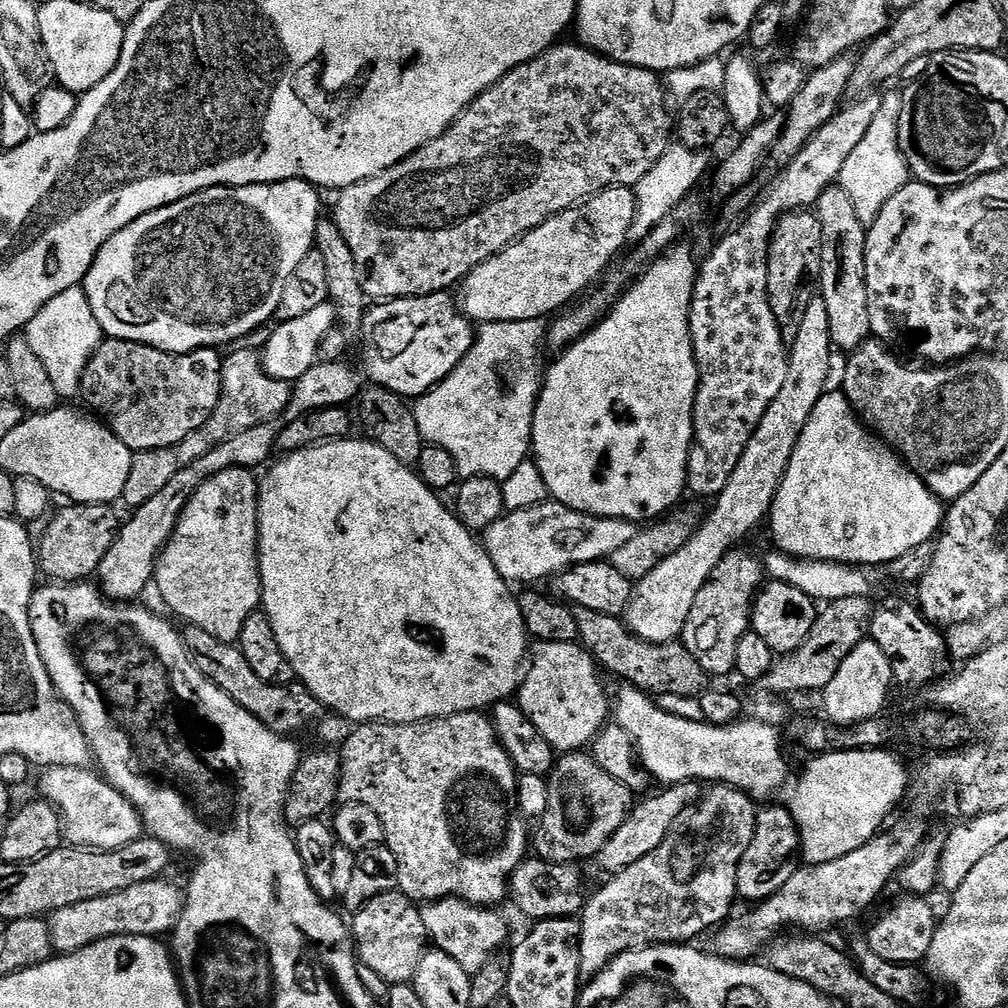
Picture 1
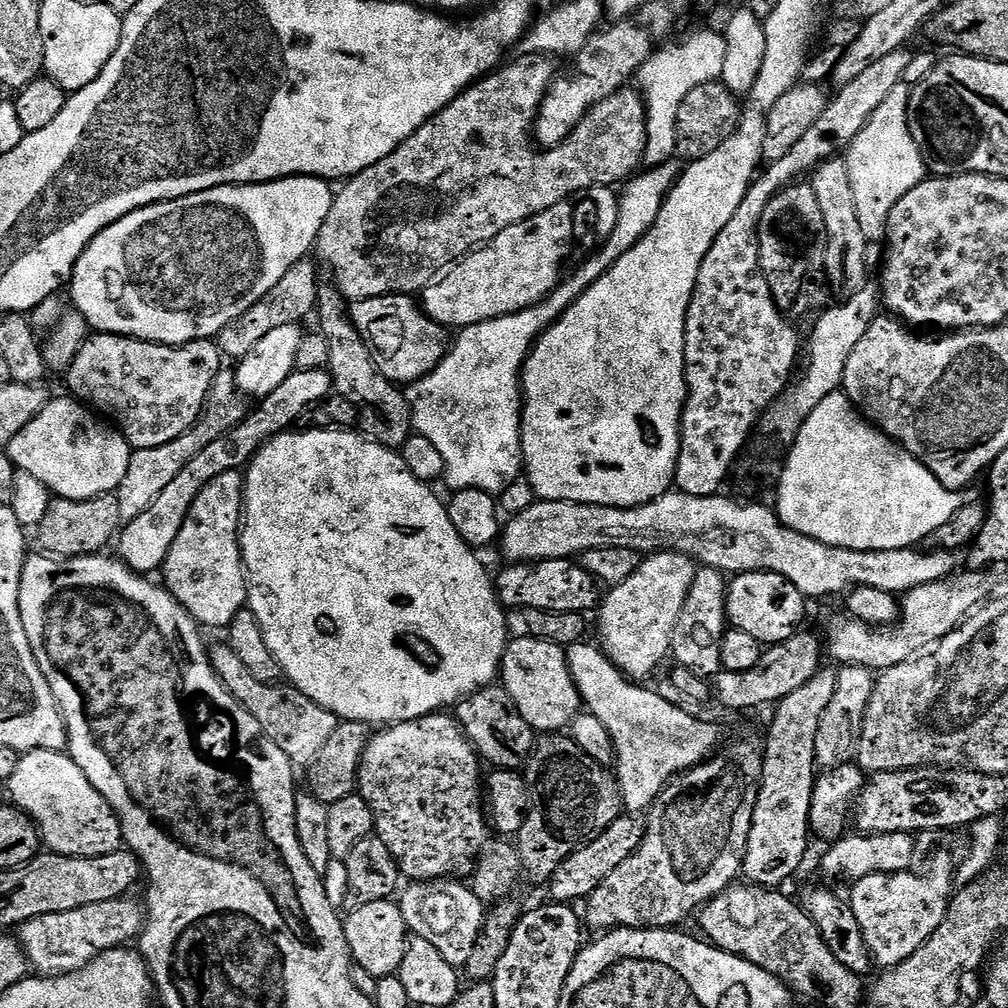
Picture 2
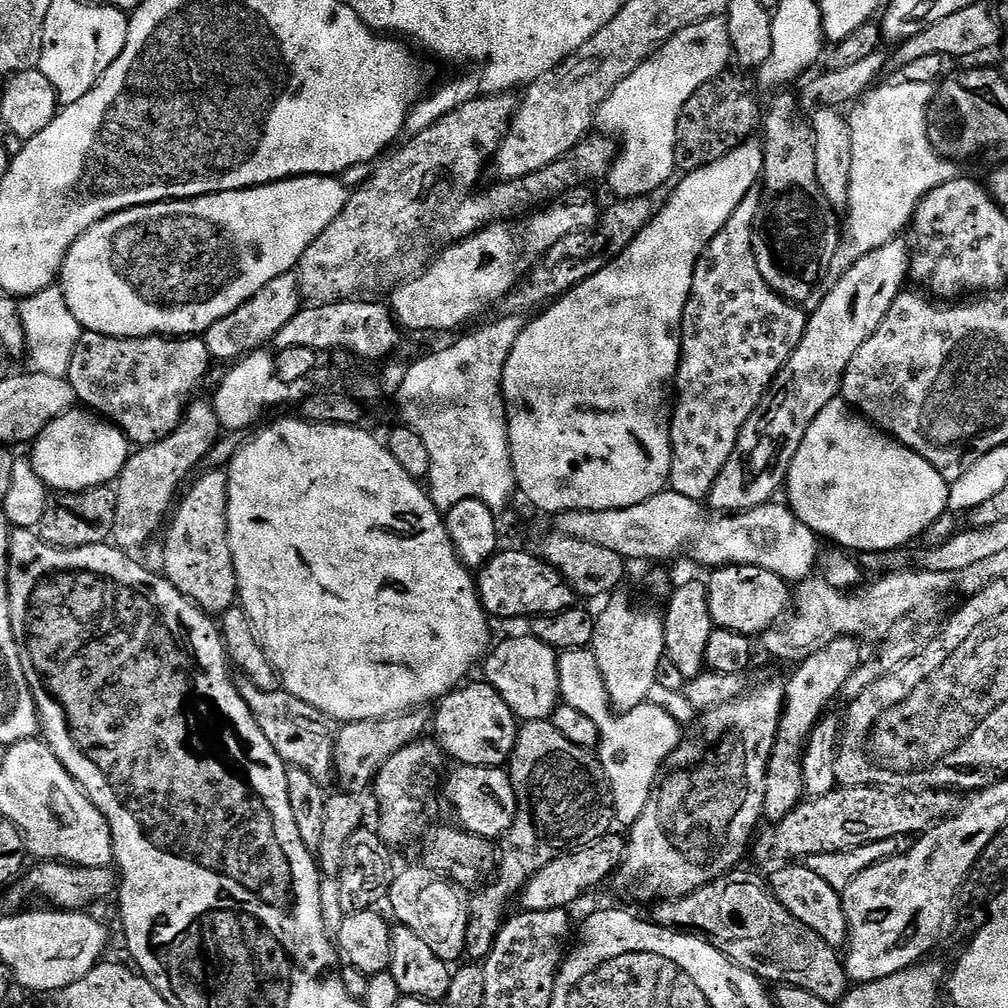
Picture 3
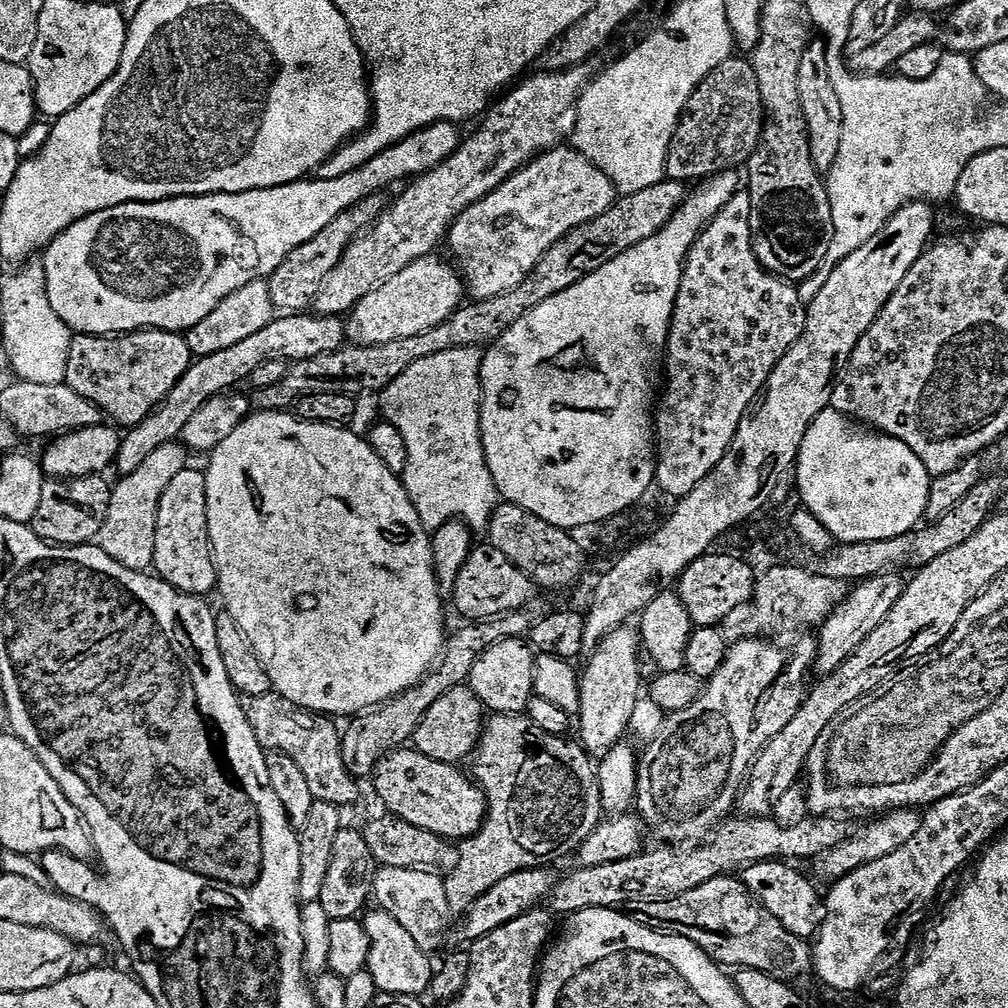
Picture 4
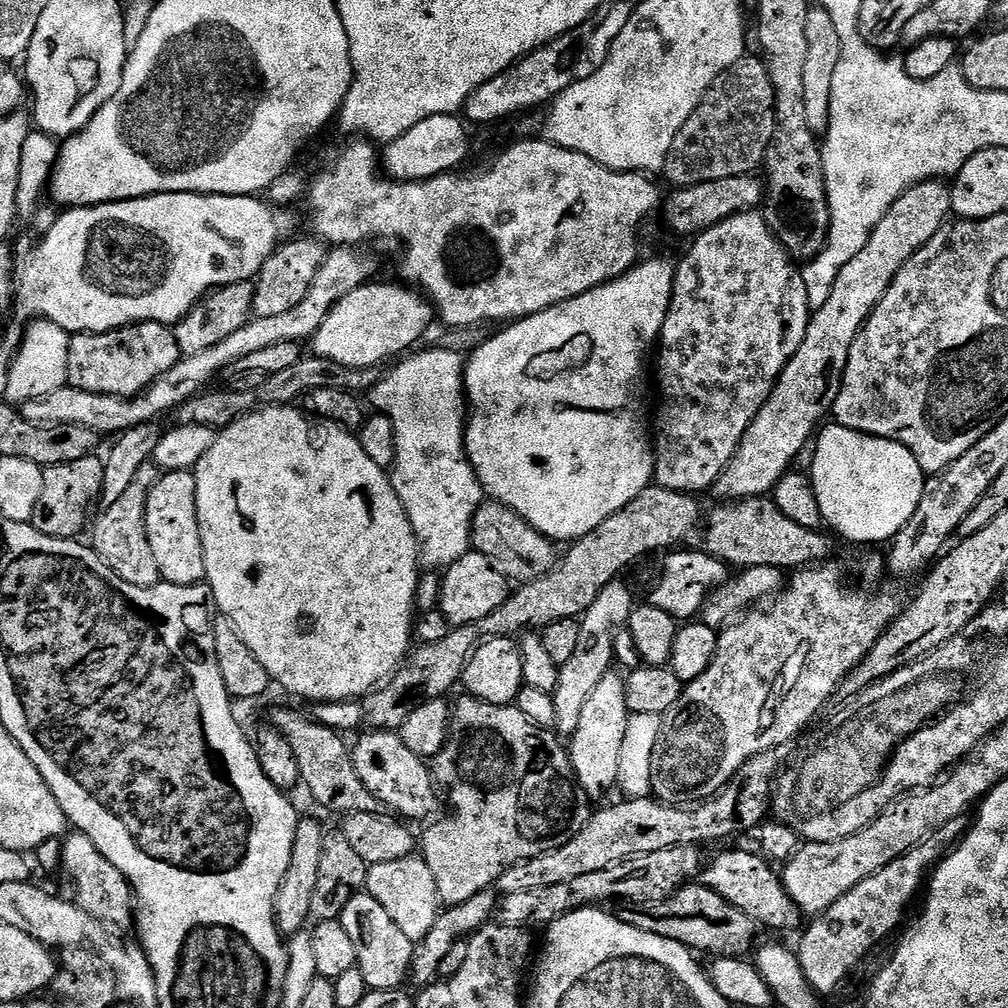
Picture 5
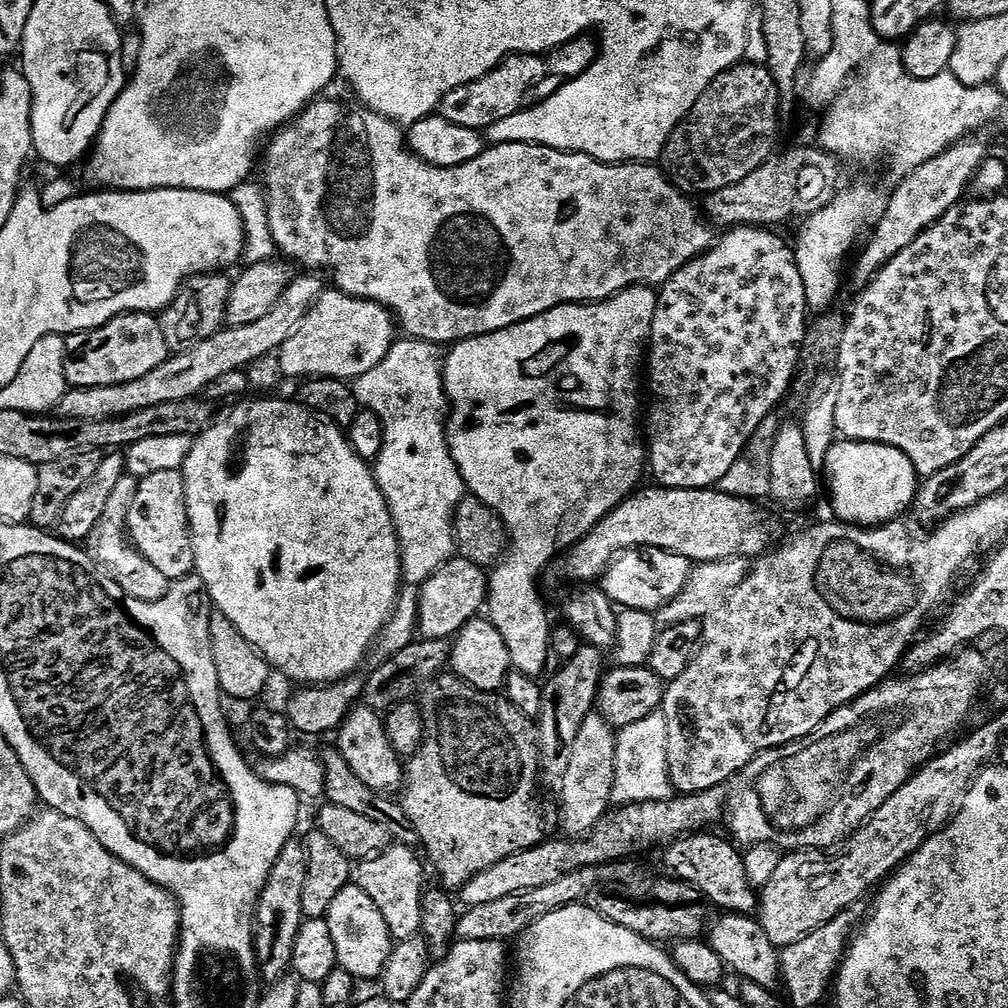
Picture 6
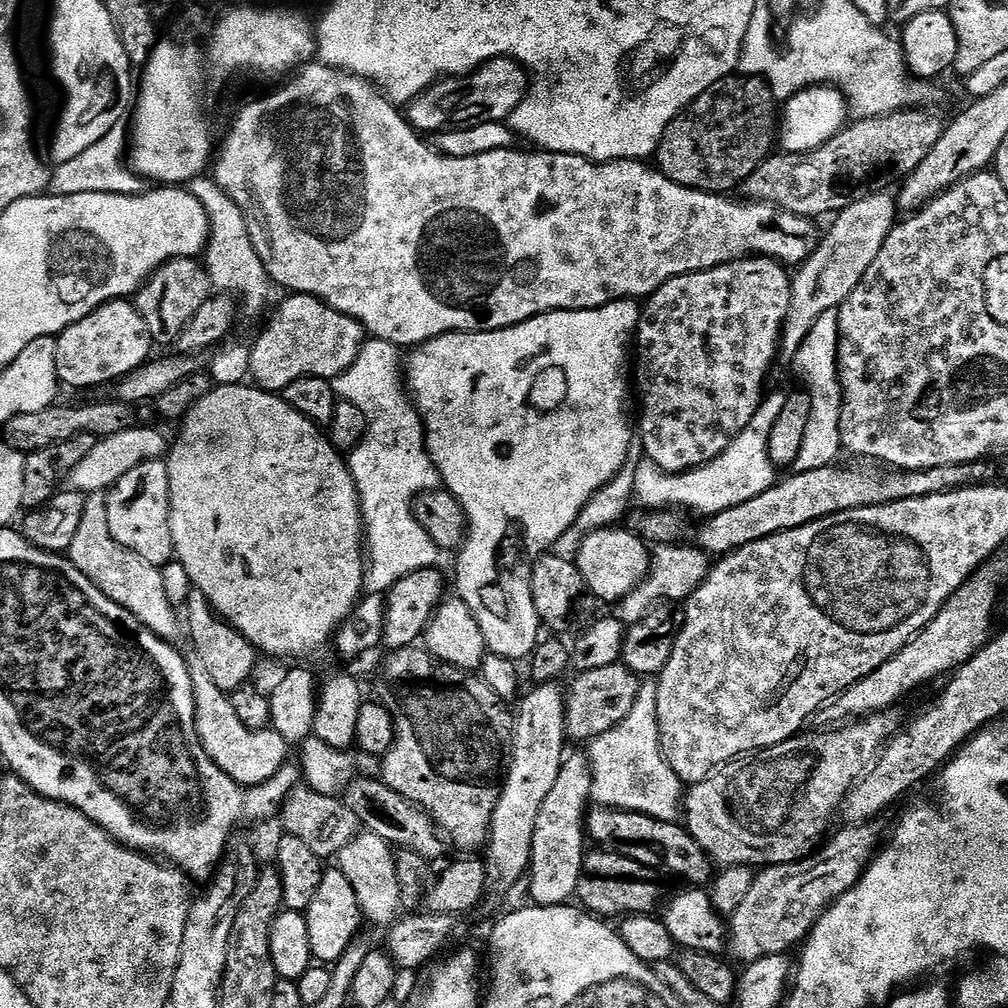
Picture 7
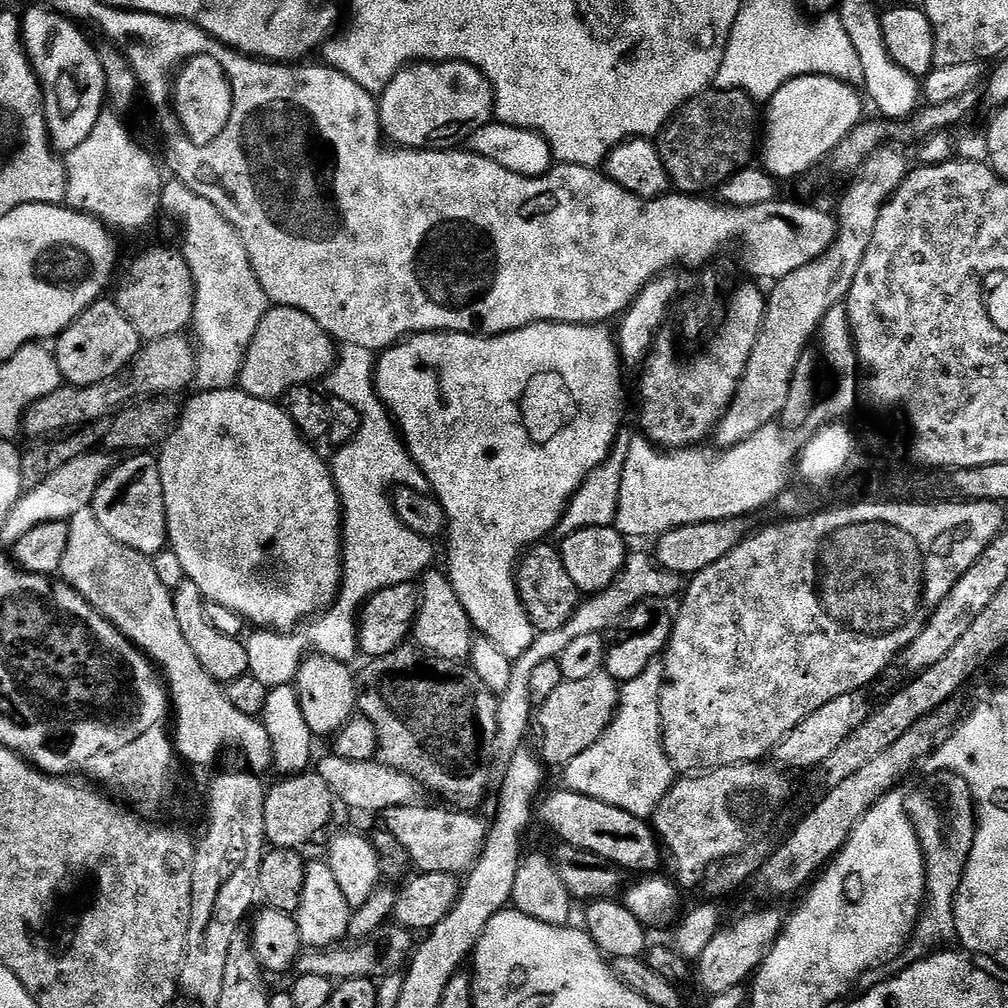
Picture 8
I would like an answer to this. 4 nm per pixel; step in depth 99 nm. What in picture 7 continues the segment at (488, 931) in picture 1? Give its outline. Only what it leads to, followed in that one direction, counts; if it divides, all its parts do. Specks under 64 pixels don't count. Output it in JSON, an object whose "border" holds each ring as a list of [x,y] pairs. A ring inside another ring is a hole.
{"border":[[[361,834],[351,843],[346,845],[340,852],[338,857],[338,870],[348,879],[350,886],[354,886],[354,894],[360,903],[361,913],[365,917],[368,916],[376,924],[384,924],[383,926],[391,926],[398,920],[396,911],[401,911],[402,905],[400,901],[399,878],[396,873],[396,857],[394,855],[393,845],[388,844],[382,838],[371,834]]]}

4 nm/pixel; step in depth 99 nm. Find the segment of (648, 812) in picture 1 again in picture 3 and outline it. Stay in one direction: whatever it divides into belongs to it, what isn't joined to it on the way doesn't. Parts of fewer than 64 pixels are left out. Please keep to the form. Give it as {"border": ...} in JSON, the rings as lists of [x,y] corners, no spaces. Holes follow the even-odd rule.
{"border":[[[609,834],[577,852],[567,852],[565,856],[554,858],[550,866],[542,866],[528,879],[528,885],[518,897],[519,907],[526,912],[541,912],[542,910],[571,909],[571,904],[579,896],[587,894],[591,888],[596,888],[608,875],[619,869],[626,855],[626,840],[623,835]]]}

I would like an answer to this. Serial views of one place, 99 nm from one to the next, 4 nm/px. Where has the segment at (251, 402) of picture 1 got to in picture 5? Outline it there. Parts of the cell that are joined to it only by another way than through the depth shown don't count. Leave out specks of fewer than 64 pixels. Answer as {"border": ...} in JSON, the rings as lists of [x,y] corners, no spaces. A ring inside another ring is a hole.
{"border":[[[155,463],[143,464],[134,474],[134,482],[130,482],[130,487],[114,502],[114,506],[104,508],[101,516],[94,520],[94,527],[91,529],[91,547],[126,582],[134,586],[149,588],[161,583],[158,562],[154,559],[154,550],[150,550],[150,538],[146,538],[146,502],[150,490],[156,485],[158,479],[158,469]],[[96,524],[96,529],[95,528]]]}

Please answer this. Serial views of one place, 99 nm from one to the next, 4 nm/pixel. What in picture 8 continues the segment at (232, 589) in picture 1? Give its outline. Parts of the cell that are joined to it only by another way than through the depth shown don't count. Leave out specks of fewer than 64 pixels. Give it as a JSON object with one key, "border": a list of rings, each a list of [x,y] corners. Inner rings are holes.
{"border":[[[132,454],[124,458],[129,460],[121,464],[119,461],[96,488],[90,507],[98,522],[102,522],[102,530],[106,530],[114,542],[122,542],[122,546],[130,546],[130,550],[138,550],[151,558],[165,551],[169,542],[160,461],[155,455],[148,455],[152,454]]]}

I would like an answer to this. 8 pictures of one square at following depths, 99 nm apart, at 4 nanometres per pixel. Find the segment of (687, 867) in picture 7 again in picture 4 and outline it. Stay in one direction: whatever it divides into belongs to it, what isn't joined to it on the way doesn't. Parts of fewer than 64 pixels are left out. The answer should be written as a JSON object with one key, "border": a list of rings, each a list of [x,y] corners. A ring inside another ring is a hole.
{"border":[[[763,860],[760,864],[752,864],[743,869],[742,879],[748,887],[748,893],[759,900],[763,908],[770,910],[770,914],[774,914],[774,918],[778,918],[778,922],[782,922],[782,926],[790,930],[790,934],[811,941],[824,923],[826,904],[822,899],[822,892],[796,868],[799,867],[788,862]]]}

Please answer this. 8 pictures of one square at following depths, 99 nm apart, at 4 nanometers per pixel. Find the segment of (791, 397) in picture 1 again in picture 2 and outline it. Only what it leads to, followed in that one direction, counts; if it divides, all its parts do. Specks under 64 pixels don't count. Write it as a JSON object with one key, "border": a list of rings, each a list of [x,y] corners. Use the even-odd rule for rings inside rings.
{"border":[[[653,552],[645,555],[639,566],[616,588],[603,597],[598,608],[600,640],[612,664],[633,682],[647,681],[647,676],[672,650],[674,626],[686,606],[686,598],[696,577],[697,563],[681,552]]]}

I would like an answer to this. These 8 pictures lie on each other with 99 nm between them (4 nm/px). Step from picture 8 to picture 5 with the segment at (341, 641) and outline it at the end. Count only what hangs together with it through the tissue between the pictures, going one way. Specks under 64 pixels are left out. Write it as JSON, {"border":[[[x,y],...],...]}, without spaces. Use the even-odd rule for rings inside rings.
{"border":[[[433,346],[429,352],[420,351],[405,355],[397,368],[385,371],[380,381],[371,388],[370,397],[372,396],[372,404],[376,407],[373,409],[381,416],[388,416],[390,422],[394,422],[396,457],[390,475],[394,490],[410,518],[410,526],[414,530],[416,540],[420,543],[420,563],[428,570],[446,570],[472,548],[472,519],[484,503],[486,493],[464,449],[465,357],[461,353],[439,346]]]}

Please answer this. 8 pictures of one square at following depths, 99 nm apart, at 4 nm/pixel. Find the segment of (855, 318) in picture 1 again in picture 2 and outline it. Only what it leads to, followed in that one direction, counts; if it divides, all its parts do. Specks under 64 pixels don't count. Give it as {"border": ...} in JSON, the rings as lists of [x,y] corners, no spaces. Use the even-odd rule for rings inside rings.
{"border":[[[844,158],[823,160],[810,176],[810,183],[826,218],[826,250],[824,251],[824,276],[836,298],[858,294],[869,283],[868,248],[870,241],[858,226],[858,205],[854,203],[854,186],[850,186],[848,162]]]}

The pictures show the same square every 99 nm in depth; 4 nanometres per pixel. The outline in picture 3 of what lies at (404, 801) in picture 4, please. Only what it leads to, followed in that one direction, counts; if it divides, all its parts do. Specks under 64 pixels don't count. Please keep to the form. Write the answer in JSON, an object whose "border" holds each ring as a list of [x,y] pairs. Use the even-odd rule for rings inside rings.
{"border":[[[469,764],[453,769],[448,776],[448,800],[456,811],[455,823],[465,832],[493,842],[499,841],[508,833],[516,817],[516,795],[507,771],[504,768],[479,768]]]}

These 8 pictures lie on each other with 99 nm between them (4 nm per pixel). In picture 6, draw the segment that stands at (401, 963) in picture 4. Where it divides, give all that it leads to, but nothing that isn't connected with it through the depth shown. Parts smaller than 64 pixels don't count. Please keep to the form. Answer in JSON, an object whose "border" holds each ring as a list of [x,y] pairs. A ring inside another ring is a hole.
{"border":[[[349,882],[338,895],[332,899],[326,913],[330,938],[336,951],[336,962],[345,968],[357,981],[374,981],[381,975],[388,963],[394,947],[394,937],[389,932],[382,914],[370,902],[370,898],[354,882]]]}

